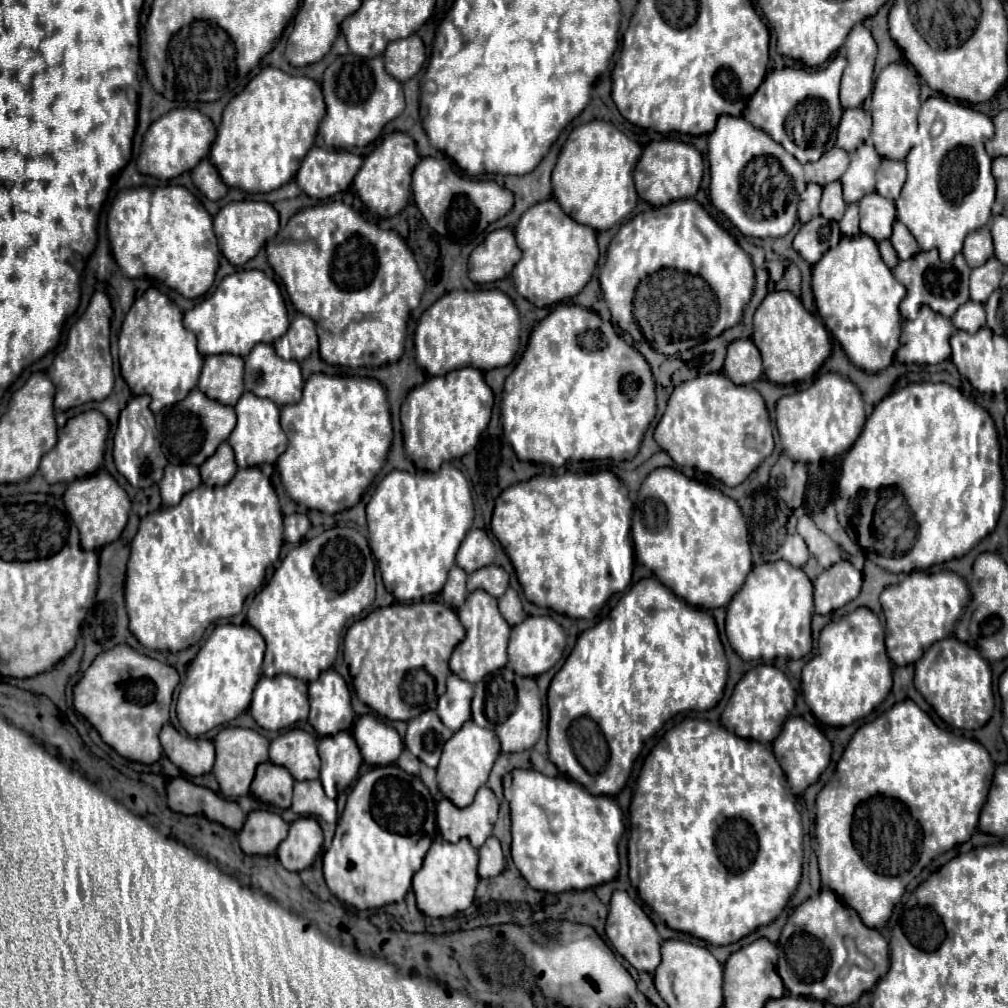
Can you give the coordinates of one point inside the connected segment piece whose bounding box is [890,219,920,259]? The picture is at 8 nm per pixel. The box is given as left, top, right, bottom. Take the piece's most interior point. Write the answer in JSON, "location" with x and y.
{"location":[904,243]}

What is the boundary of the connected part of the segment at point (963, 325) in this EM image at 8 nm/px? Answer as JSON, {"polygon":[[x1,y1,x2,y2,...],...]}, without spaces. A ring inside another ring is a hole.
{"polygon":[[966,301,966,303,960,305,960,309,952,315,952,323,956,325,956,329,968,331,968,333,976,333,980,327,986,325,984,305,982,305,982,303,976,303,976,301]]}

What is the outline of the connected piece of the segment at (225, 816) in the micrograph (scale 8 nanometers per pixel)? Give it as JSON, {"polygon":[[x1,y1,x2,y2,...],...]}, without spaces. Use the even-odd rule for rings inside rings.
{"polygon":[[174,777,166,785,168,807,176,813,184,815,206,815,212,821,222,823,238,831,244,823,244,811,234,801,220,799,214,791,206,787,198,787,184,777]]}

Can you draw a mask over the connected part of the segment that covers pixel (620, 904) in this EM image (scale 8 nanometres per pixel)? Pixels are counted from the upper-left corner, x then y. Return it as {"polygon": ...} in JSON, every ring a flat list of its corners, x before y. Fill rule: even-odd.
{"polygon":[[614,891,610,901,610,913,606,921,606,937,614,945,614,949,638,971,652,973,660,963,660,945,662,937,658,935,654,923,648,919,648,915,642,911,638,903,634,903,626,891]]}

